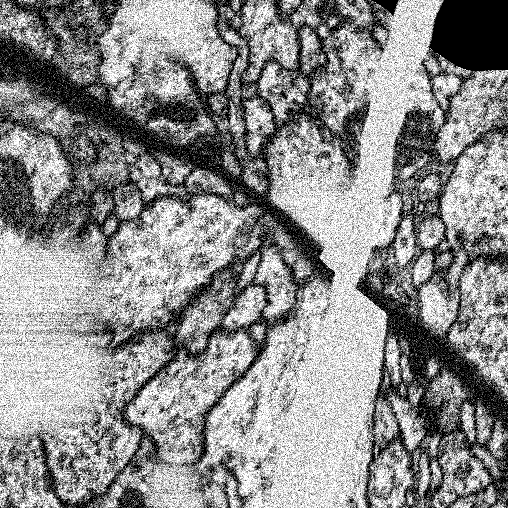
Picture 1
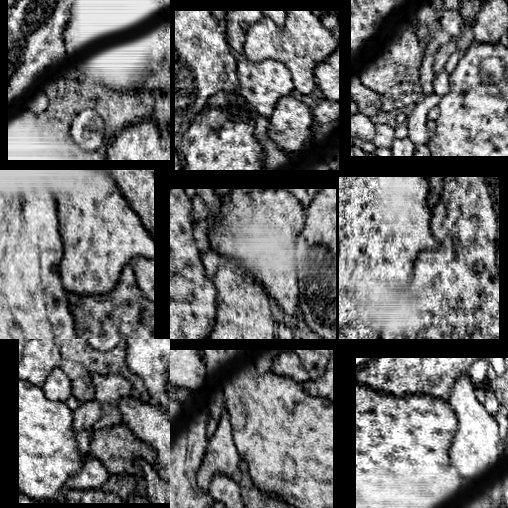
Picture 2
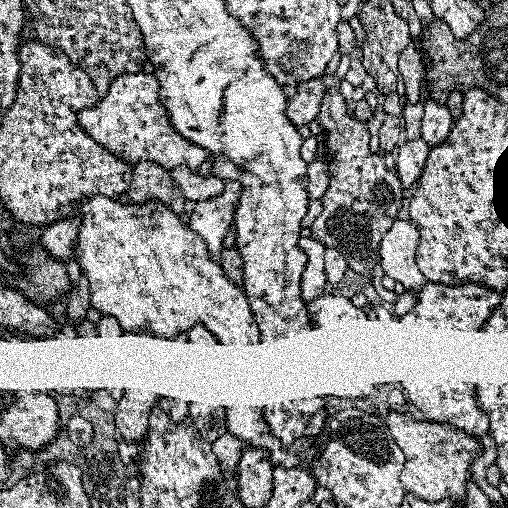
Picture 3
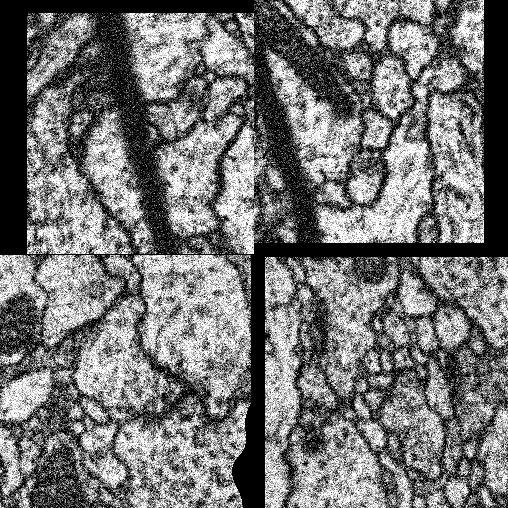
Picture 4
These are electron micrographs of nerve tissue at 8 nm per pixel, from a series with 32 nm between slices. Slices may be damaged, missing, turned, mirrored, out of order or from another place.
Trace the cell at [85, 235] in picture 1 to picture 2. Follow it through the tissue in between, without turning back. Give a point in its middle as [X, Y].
[91, 411]

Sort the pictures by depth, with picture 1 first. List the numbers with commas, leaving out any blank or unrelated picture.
1, 2, 3, 4

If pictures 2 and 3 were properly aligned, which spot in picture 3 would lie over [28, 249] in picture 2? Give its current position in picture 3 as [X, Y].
[195, 93]

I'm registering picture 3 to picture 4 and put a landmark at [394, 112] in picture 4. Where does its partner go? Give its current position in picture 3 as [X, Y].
[248, 455]

